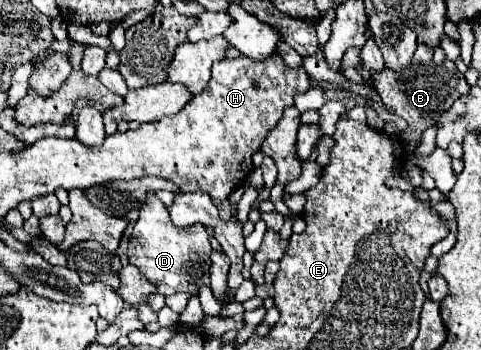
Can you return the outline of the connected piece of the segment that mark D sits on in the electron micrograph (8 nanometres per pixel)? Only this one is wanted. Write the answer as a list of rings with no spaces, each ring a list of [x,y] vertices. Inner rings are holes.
[[[148,194],[144,208],[136,220],[134,232],[128,242],[130,264],[140,268],[140,272],[158,288],[162,296],[176,292],[186,292],[196,296],[202,286],[208,286],[208,254],[212,252],[210,236],[204,224],[194,224],[188,228],[176,228],[170,222],[168,210],[154,196]]]

